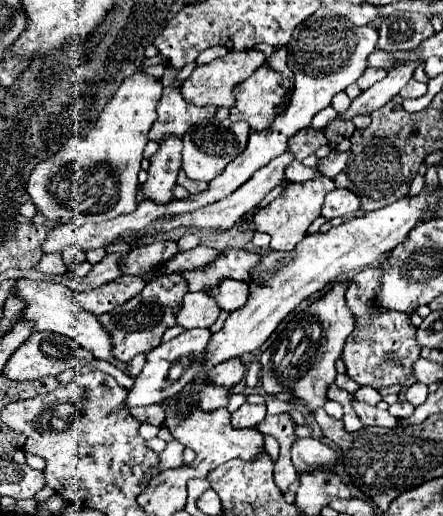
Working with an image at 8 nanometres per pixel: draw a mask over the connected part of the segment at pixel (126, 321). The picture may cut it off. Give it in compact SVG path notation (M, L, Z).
M180 273L164 275L164 279L152 279L152 283L146 283L144 291L136 295L136 299L130 299L128 303L116 307L116 311L100 315L98 321L110 335L114 359L122 363L130 363L130 359L136 357L138 353L148 353L154 347L158 347L162 343L164 331L176 325L176 313L186 293L188 293L188 285Z

